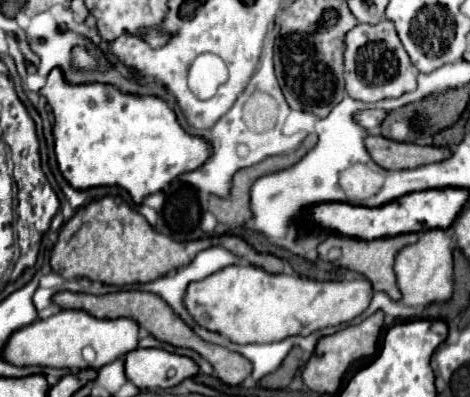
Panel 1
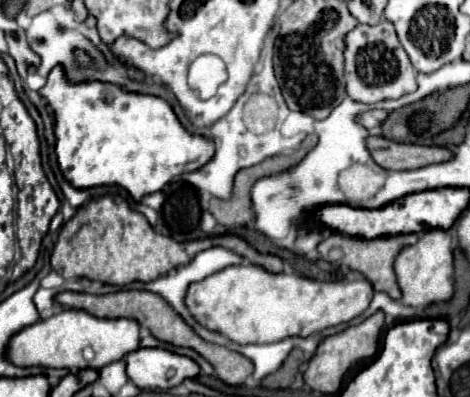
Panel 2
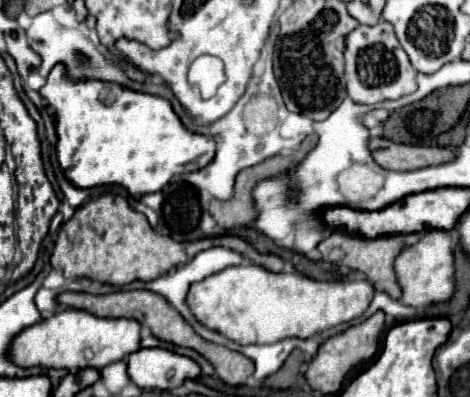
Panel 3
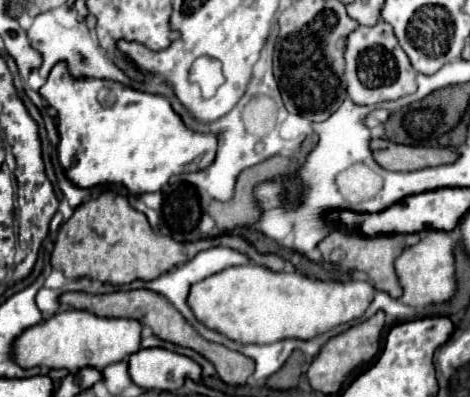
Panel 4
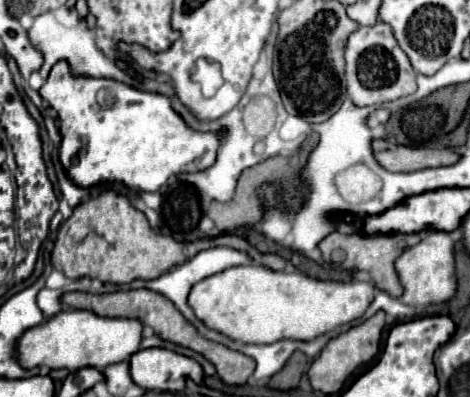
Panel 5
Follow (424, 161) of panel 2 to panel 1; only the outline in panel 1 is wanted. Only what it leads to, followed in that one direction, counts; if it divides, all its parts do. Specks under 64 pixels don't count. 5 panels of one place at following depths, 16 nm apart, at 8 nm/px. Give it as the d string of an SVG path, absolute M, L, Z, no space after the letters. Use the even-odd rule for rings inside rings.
M368 136L366 148L372 160L386 170L408 170L408 168L418 168L450 158L448 148L402 144L402 142L388 140L384 136Z

